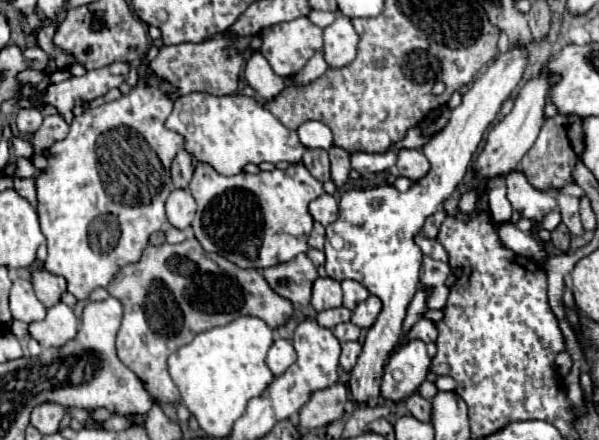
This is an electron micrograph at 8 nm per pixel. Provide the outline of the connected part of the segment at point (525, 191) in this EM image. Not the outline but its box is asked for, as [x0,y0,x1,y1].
[505,173,557,223]

